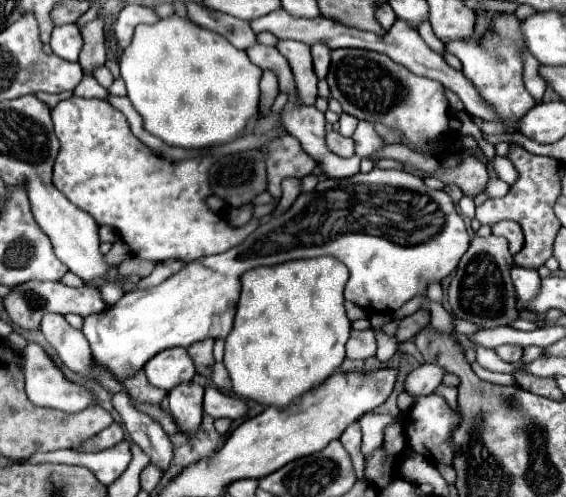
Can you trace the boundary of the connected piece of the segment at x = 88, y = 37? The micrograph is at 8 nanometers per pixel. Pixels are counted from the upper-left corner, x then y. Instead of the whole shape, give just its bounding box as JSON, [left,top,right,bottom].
[79,16,105,72]

